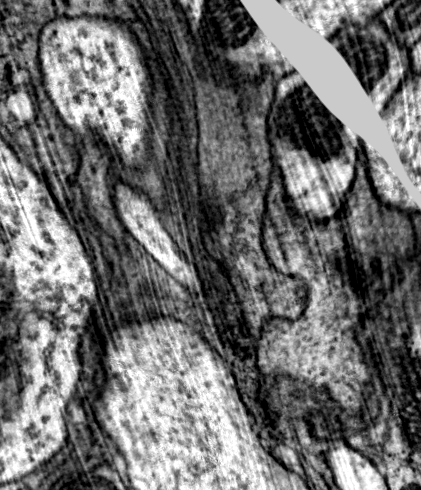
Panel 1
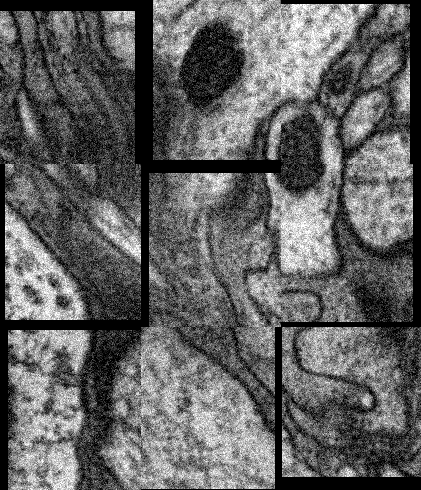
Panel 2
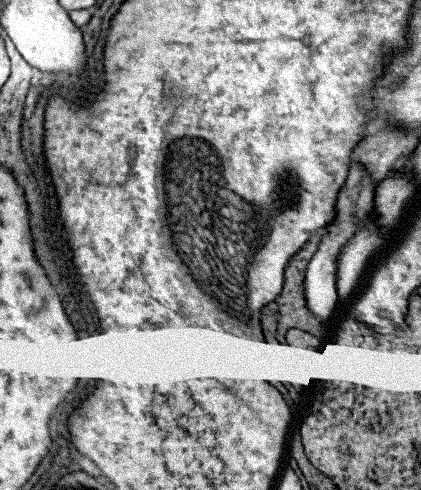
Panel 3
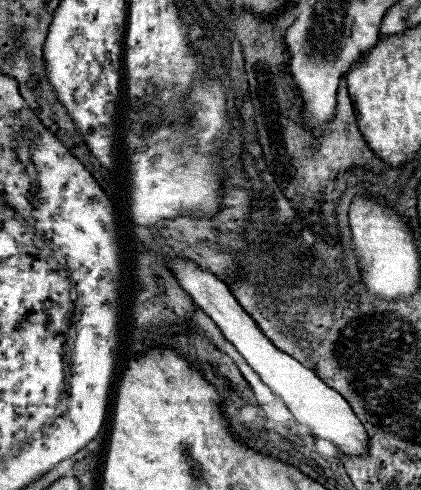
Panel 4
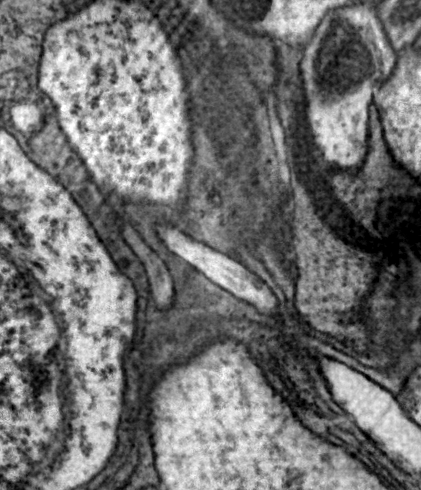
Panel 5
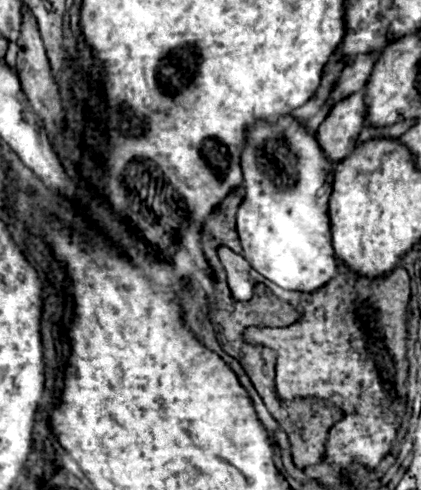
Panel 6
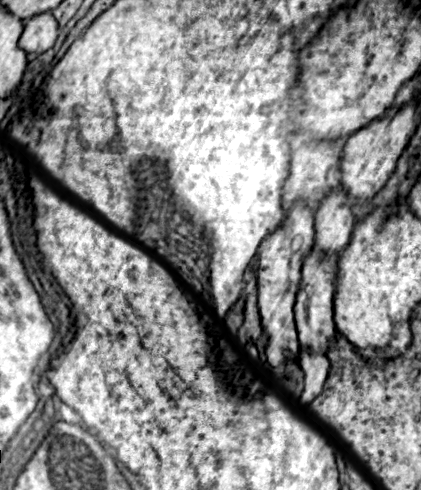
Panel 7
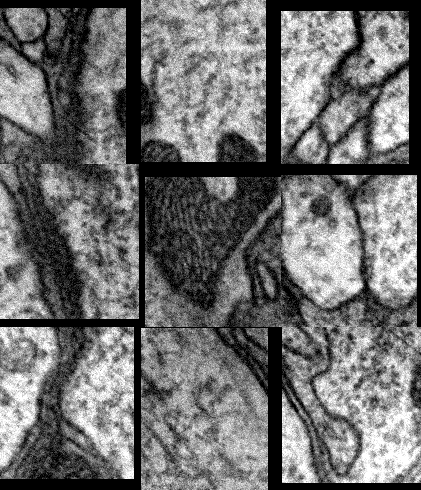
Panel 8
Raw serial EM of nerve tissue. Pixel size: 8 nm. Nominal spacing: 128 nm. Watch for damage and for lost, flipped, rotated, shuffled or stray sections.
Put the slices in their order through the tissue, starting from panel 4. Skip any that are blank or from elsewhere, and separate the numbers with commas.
4, 5, 1, 2, 6, 8, 3, 7

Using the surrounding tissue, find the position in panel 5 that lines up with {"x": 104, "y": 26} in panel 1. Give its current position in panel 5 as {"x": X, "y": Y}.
{"x": 114, "y": 31}

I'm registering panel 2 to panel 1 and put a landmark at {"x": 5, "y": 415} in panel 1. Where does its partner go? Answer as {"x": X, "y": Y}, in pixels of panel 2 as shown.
{"x": 30, "y": 469}

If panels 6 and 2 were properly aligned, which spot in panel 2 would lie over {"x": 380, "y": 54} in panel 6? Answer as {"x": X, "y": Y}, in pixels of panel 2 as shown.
{"x": 382, "y": 63}

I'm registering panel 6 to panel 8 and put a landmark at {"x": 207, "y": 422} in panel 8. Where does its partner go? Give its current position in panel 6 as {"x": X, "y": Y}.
{"x": 194, "y": 427}

